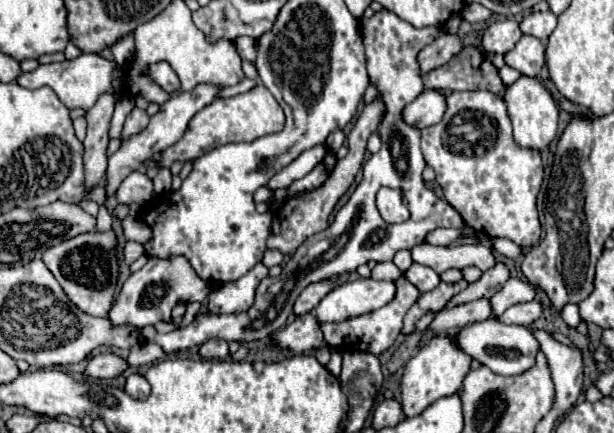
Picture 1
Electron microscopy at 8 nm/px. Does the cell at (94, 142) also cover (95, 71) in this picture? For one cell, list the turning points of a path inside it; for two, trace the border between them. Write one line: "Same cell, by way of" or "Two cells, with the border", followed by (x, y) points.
Two cells, with the border (86, 111), (94, 107), (94, 104), (96, 104), (98, 98), (102, 96), (102, 94), (108, 93), (114, 95)

